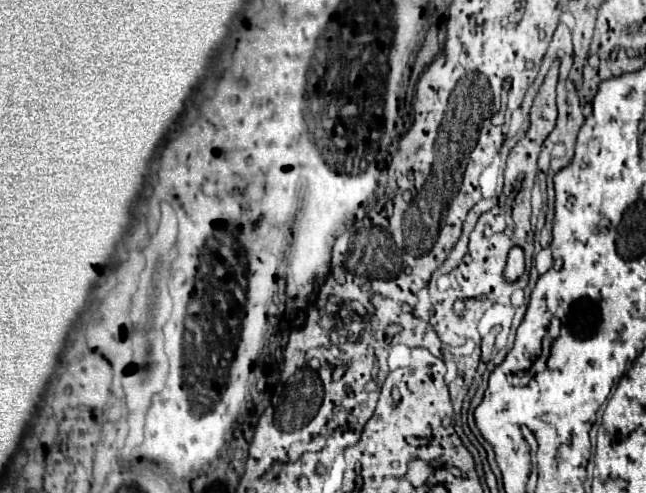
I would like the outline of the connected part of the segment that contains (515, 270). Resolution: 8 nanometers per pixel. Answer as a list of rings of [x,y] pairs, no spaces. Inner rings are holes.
[[[515,245],[511,251],[509,251],[509,257],[507,257],[507,267],[505,267],[505,279],[507,281],[515,281],[523,275],[525,271],[525,257],[523,257],[523,249],[519,245]]]

